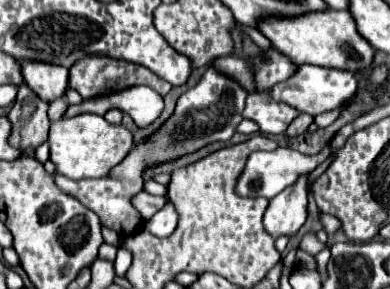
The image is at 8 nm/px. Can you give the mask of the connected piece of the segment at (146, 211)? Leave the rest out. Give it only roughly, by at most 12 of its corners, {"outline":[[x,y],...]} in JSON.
{"outline":[[132,196],[132,206],[150,220],[164,206],[164,196]]}

